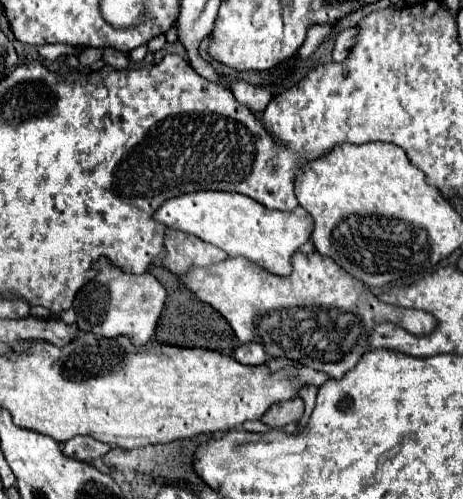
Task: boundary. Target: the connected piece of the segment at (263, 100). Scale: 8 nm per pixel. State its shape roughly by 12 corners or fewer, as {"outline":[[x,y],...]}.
{"outline":[[231,79],[231,93],[261,119],[271,101],[269,87]]}

